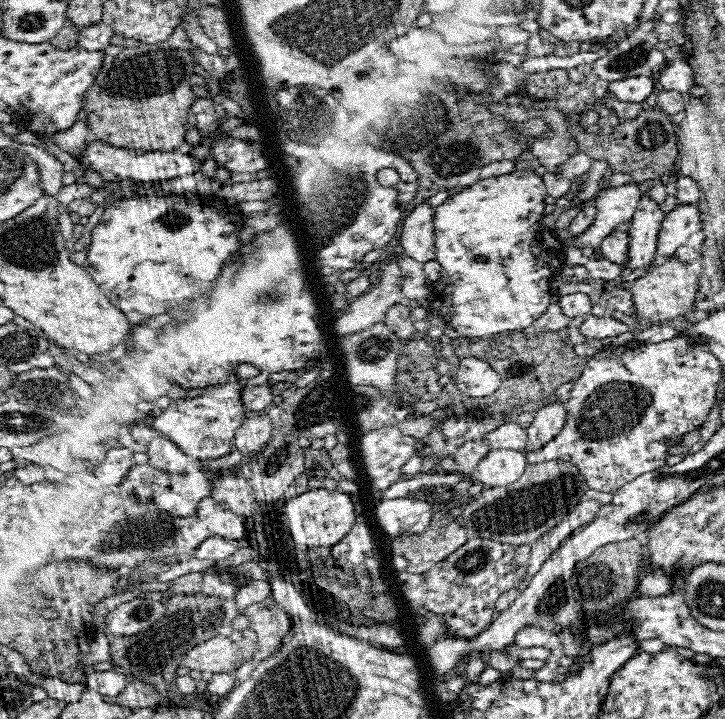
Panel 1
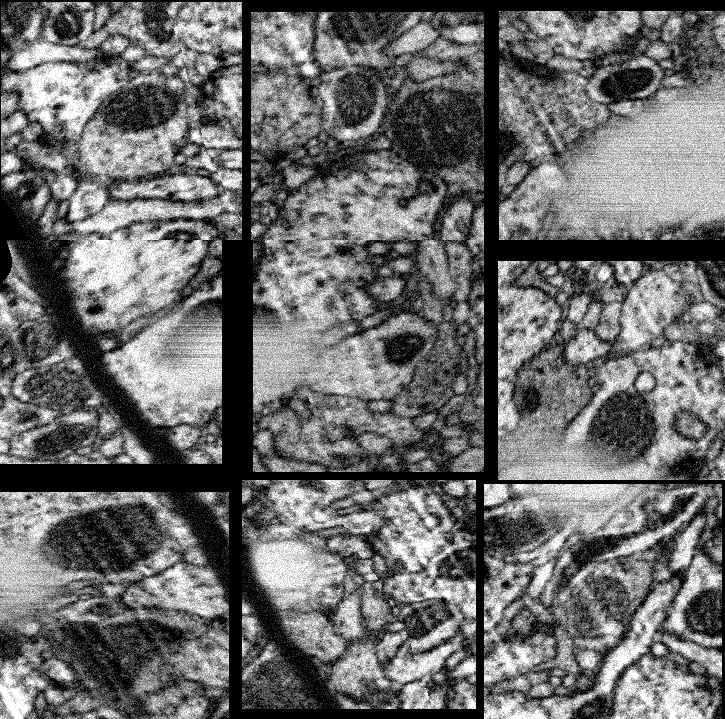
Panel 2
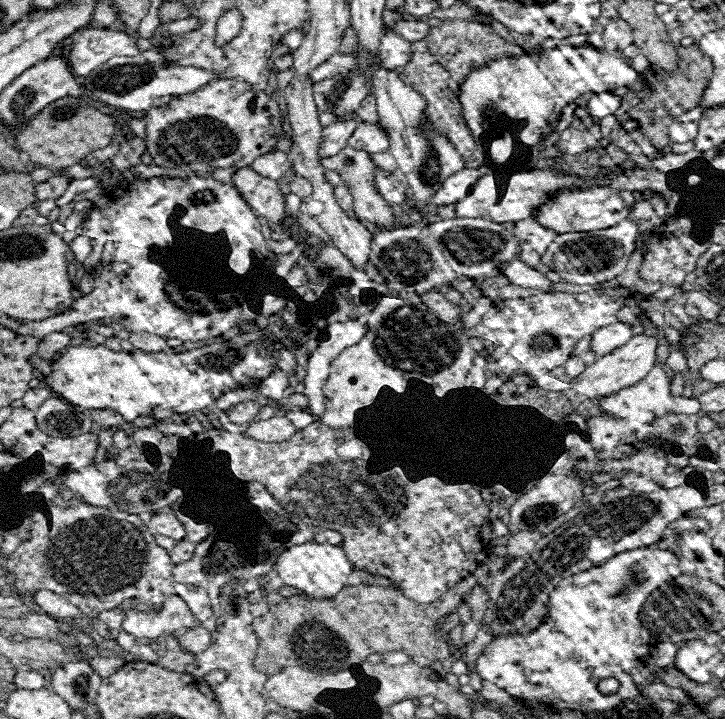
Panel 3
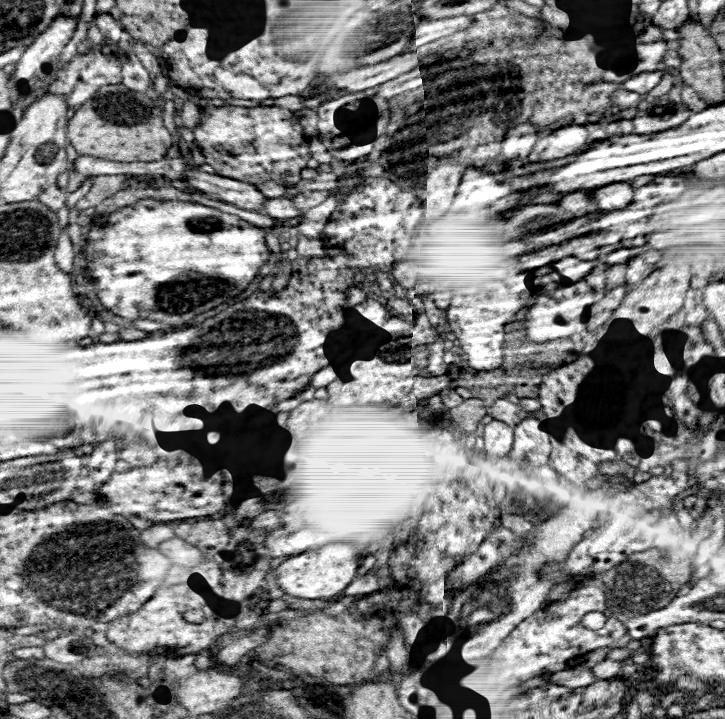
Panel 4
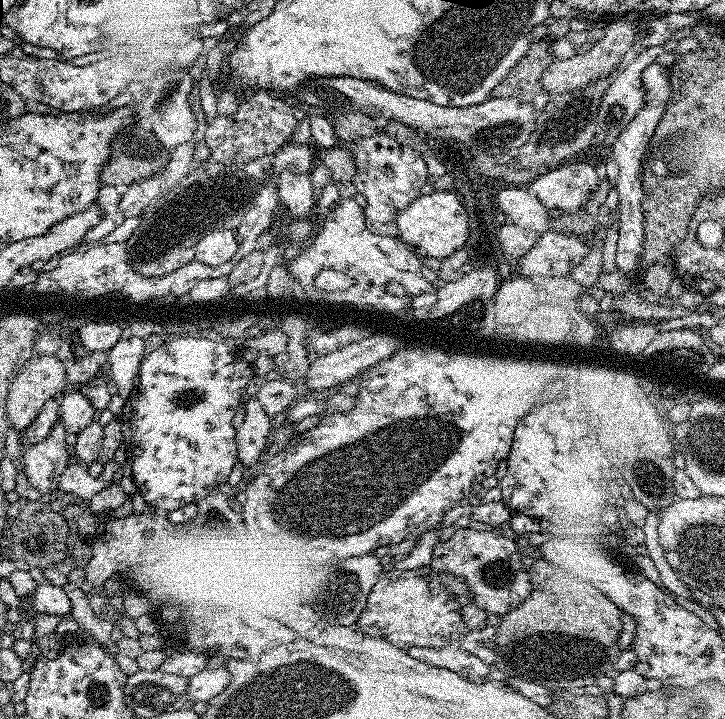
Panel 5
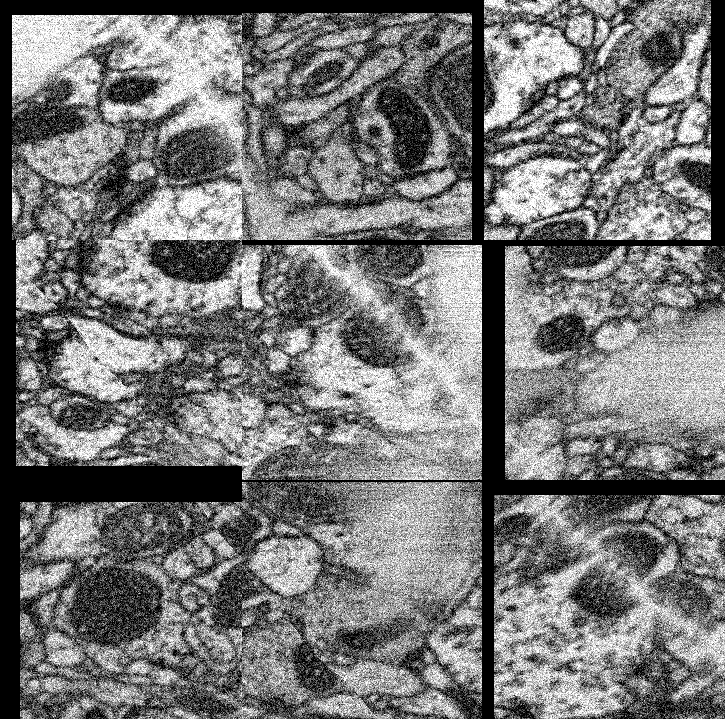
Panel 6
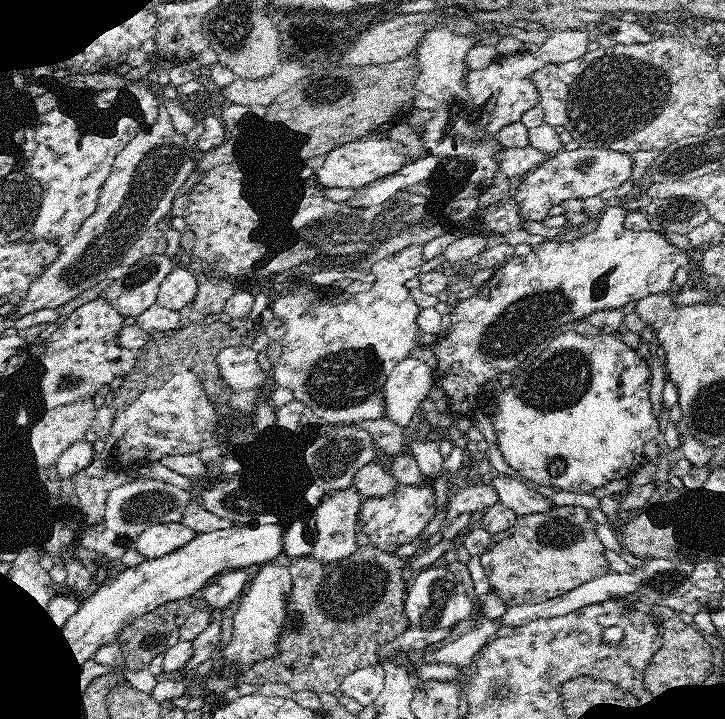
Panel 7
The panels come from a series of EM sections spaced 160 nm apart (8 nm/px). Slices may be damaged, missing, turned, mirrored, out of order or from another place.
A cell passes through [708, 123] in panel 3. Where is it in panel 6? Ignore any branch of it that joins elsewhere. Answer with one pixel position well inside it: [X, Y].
[630, 166]

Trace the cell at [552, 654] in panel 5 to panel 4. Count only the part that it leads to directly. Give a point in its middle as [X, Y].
[120, 125]

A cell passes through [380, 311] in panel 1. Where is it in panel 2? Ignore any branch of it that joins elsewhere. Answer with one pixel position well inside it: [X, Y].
[431, 251]

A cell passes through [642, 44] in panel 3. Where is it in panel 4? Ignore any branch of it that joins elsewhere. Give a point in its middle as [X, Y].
[702, 62]

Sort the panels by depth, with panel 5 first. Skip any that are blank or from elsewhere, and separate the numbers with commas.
5, 1, 2, 4, 7, 3, 6

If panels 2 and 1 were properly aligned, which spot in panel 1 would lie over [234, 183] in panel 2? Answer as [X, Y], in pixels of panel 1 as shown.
[253, 185]

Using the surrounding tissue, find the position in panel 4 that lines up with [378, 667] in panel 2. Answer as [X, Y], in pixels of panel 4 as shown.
[407, 685]

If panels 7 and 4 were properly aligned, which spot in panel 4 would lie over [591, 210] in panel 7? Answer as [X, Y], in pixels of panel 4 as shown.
[135, 456]

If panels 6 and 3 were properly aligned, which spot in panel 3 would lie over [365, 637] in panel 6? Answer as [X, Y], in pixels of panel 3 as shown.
[402, 647]

